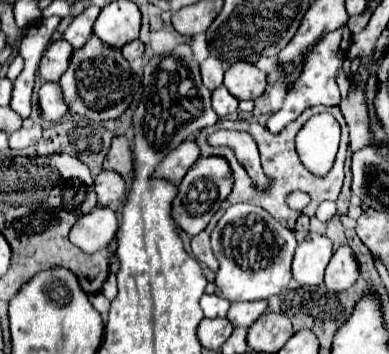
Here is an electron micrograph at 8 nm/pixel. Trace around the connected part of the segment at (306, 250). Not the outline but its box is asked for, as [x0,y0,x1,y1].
[292,233,332,285]

